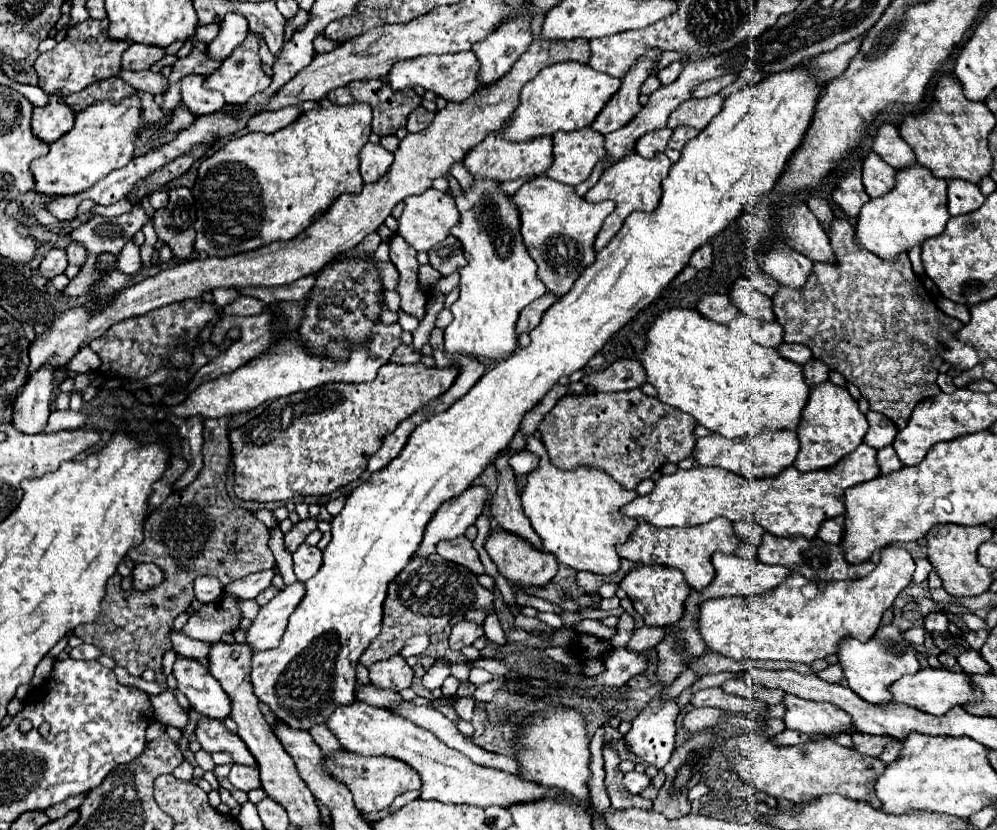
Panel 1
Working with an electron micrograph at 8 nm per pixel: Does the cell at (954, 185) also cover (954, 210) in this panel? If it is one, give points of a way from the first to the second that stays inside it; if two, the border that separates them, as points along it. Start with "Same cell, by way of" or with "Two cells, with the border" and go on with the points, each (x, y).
Same cell, by way of (951, 197)

